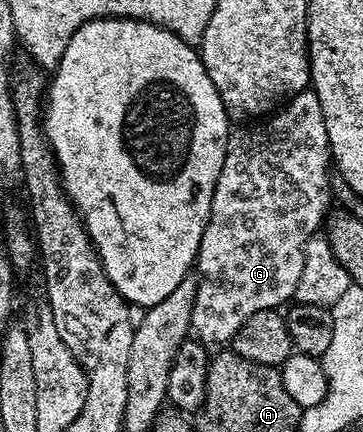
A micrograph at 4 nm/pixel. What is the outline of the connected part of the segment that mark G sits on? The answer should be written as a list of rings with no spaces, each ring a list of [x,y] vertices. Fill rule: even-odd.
[[[311,90],[299,92],[286,106],[267,118],[229,131],[222,174],[218,174],[218,182],[214,186],[210,218],[194,265],[200,276],[196,280],[192,332],[201,344],[227,345],[250,314],[258,314],[258,310],[279,309],[280,304],[287,305],[295,297],[298,278],[302,278],[304,269],[306,242],[321,231],[330,212],[328,203],[334,200],[330,183],[332,163],[326,118],[322,118],[318,94]]]

